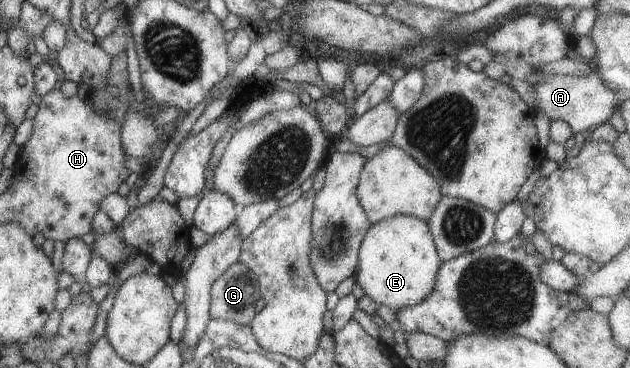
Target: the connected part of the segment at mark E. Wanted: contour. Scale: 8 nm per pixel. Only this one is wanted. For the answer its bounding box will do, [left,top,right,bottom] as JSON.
[355,215,441,312]

